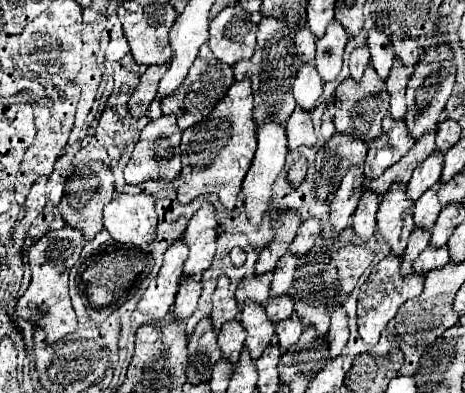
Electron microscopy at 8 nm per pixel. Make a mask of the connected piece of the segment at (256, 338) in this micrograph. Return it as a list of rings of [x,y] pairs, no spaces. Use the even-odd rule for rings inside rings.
[[[247,300],[247,304],[243,304],[241,316],[243,316],[241,322],[243,322],[245,330],[247,330],[245,346],[249,348],[251,358],[257,360],[265,352],[271,338],[275,336],[275,328],[273,328],[271,320],[267,318],[265,308],[259,302]]]

